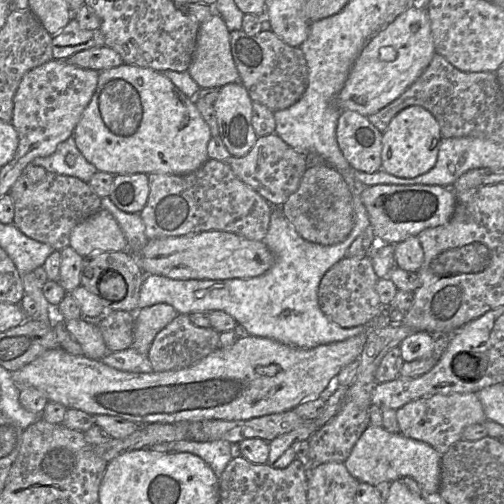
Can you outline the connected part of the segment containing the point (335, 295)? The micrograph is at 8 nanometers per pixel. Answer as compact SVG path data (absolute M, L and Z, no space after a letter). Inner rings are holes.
M369 256L343 258L322 277L318 287L318 304L321 311L336 325L351 328L368 324L382 311L376 291L378 277Z

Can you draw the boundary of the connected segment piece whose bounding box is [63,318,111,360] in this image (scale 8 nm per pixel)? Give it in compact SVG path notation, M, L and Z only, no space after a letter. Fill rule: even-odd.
M81 318L63 321L66 329L80 344L84 356L93 360L101 360L111 353L103 340L98 325L88 323Z

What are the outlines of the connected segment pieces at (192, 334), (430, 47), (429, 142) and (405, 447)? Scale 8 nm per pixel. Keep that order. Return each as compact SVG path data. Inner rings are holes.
M178 314L172 322L155 336L150 346L147 357L153 371L178 370L192 366L220 346L219 334L211 327L196 327L187 315Z
M411 4L363 47L337 96L339 107L366 117L377 113L401 96L420 77L435 53L427 7L420 9Z
M410 106L399 112L382 133L381 169L401 178L414 178L430 171L436 164L442 140L435 117L421 106Z
M369 425L355 443L344 464L348 472L360 482L376 486L404 477L412 477L423 494L437 493L440 486L441 455L429 444L391 433L382 426Z

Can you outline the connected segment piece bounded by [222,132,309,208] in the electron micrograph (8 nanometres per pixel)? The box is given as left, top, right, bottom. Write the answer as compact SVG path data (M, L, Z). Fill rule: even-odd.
M269 134L258 137L253 148L243 157L230 156L225 162L243 183L256 191L273 207L281 207L294 193L309 166L309 158L285 143L278 135Z

